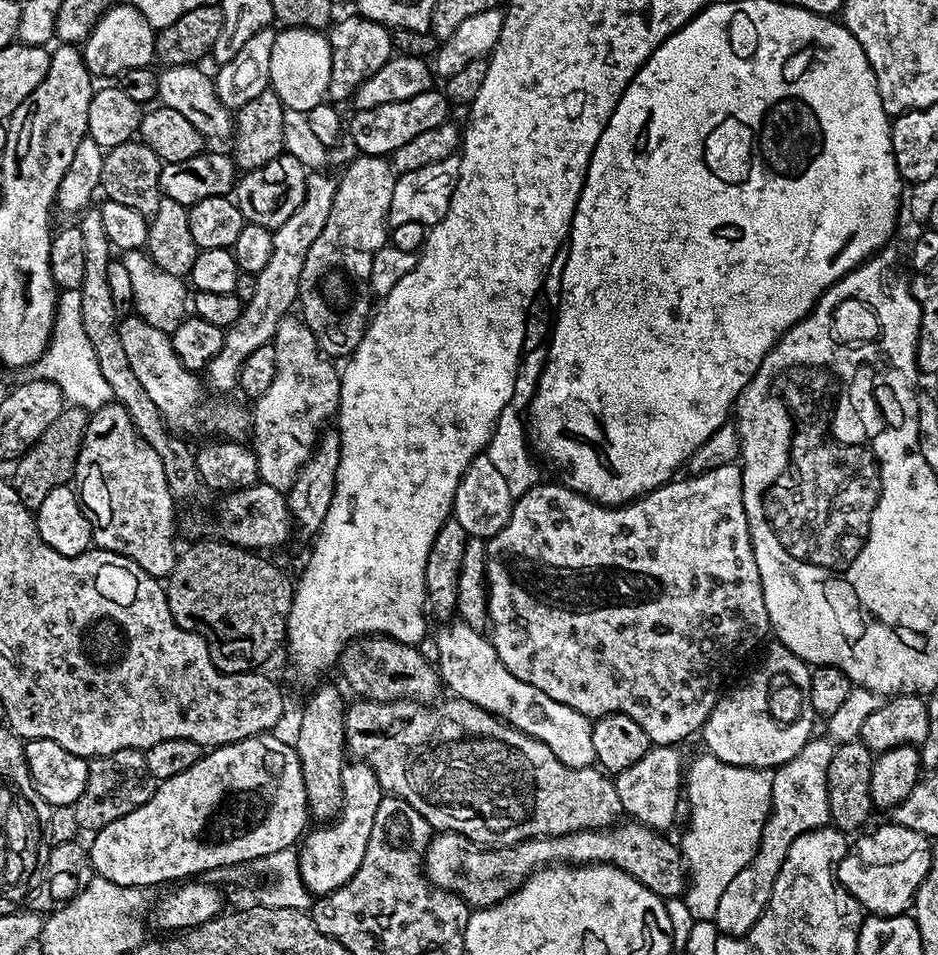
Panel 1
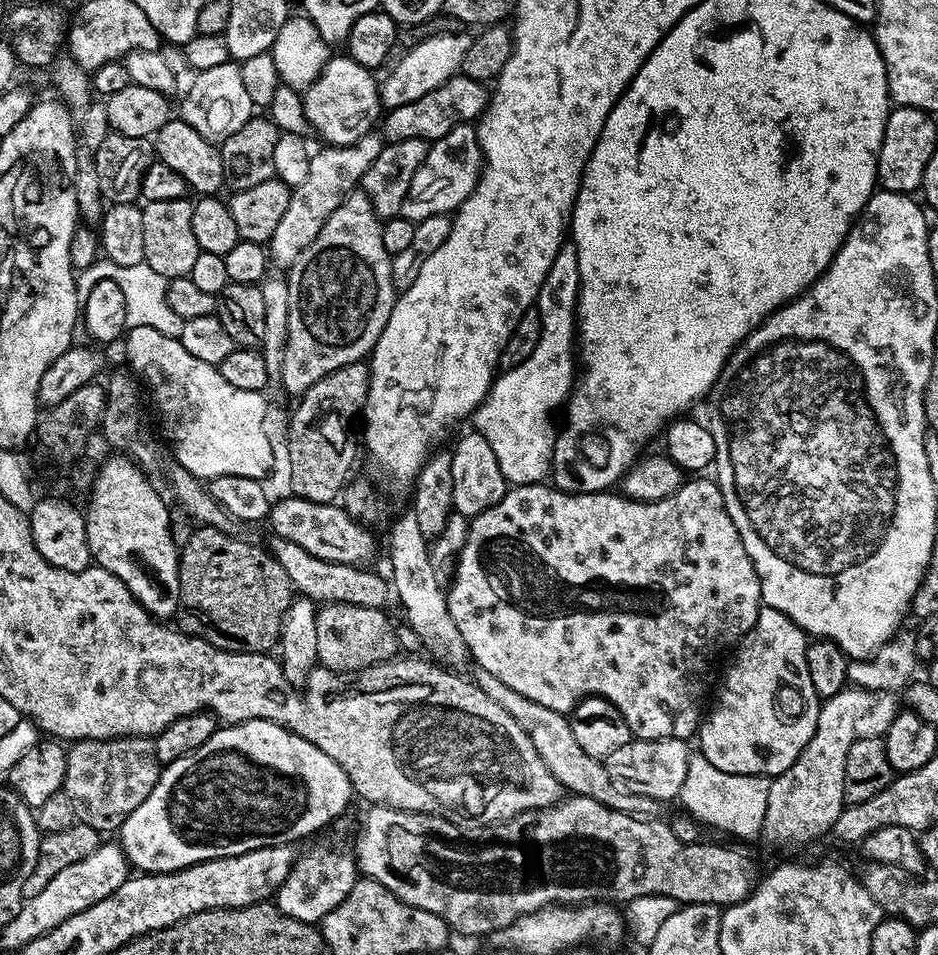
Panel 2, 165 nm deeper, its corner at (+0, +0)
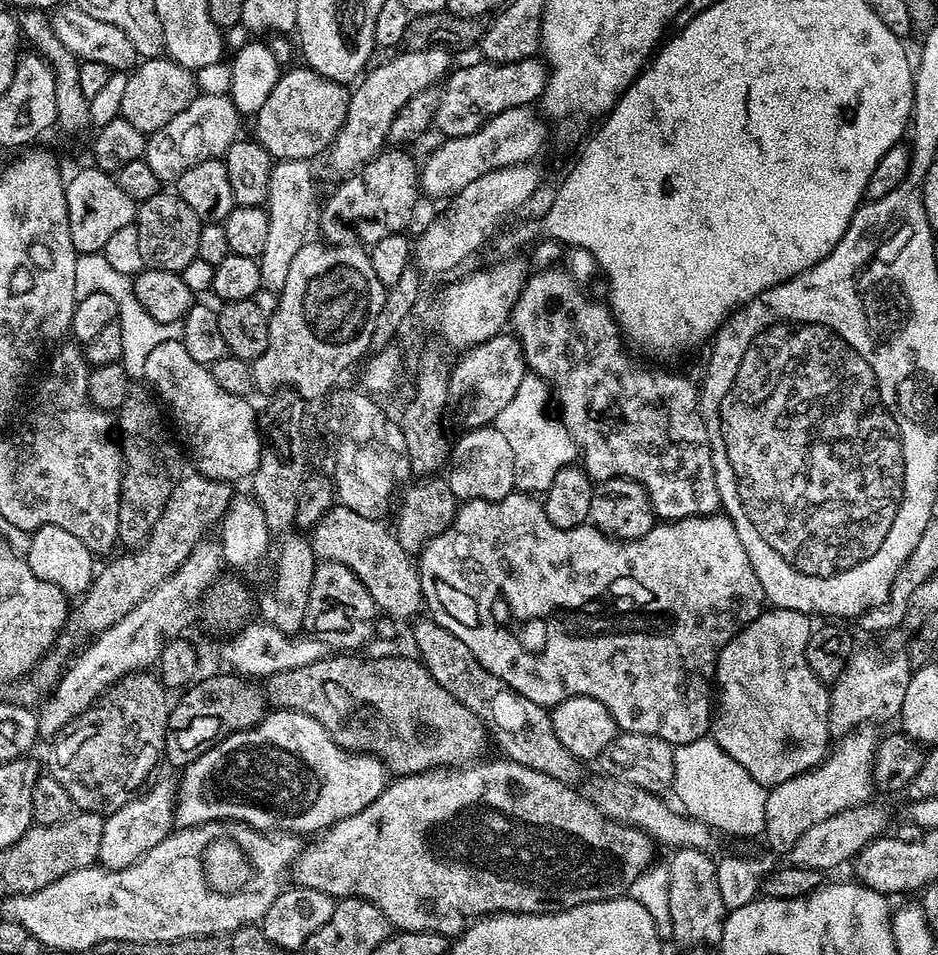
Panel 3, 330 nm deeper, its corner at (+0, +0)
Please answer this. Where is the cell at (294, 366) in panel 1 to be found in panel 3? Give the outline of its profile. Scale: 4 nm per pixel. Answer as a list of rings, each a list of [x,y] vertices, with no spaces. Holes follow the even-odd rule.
[[[276,160],[270,170],[266,205],[270,230],[259,259],[260,283],[265,293],[280,293],[282,286],[286,286],[286,273],[290,271],[290,262],[294,262],[294,254],[298,254],[298,250],[309,243],[308,227],[314,224],[312,203],[316,200],[316,180],[312,177],[311,166],[307,160]]]

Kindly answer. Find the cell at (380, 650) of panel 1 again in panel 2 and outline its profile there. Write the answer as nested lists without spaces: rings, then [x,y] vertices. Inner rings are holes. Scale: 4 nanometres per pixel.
[[[326,604],[317,611],[318,661],[335,672],[361,672],[375,664],[393,659],[396,652],[396,628],[381,609],[353,604]]]

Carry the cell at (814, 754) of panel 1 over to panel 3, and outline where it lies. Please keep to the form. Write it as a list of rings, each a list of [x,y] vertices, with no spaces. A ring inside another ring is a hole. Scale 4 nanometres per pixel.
[[[853,651],[842,678],[838,678],[838,682],[831,685],[830,688],[828,698],[828,732],[831,735],[834,734],[836,738],[841,738],[847,735],[848,732],[852,732],[864,725],[876,726],[879,720],[895,721],[902,710],[906,686],[910,686],[910,678],[912,677],[910,667],[908,668],[909,661],[905,660],[883,660],[876,652]]]

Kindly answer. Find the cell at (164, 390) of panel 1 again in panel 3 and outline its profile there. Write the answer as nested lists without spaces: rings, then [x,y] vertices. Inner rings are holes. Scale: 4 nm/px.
[[[179,339],[162,342],[150,352],[142,365],[146,379],[152,383],[151,391],[162,401],[163,407],[176,419],[182,435],[188,439],[192,452],[196,455],[199,475],[209,476],[212,480],[247,481],[255,476],[260,465],[262,451],[262,432],[258,427],[258,412],[248,405],[249,401],[242,396],[226,394],[212,377],[211,371],[205,365],[194,362],[190,354],[186,354],[186,346]]]

